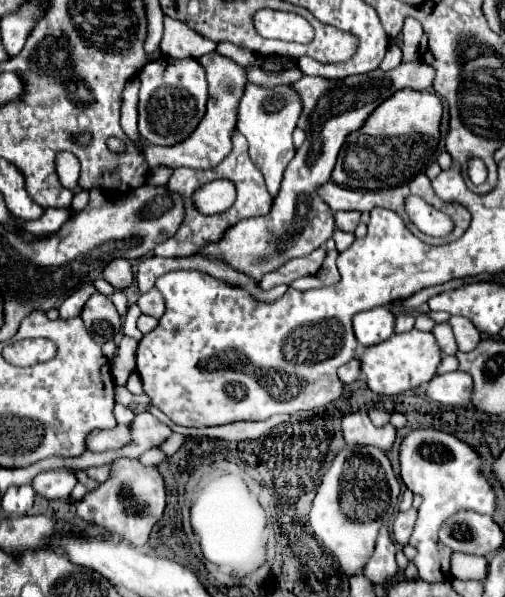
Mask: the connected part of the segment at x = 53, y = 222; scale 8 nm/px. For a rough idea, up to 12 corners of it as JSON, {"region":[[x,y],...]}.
{"region":[[48,208],[36,222],[24,222],[34,238],[46,238],[68,220],[68,208]]}

